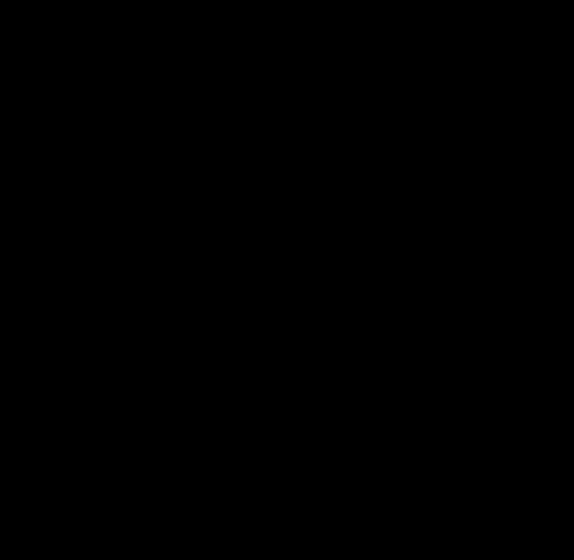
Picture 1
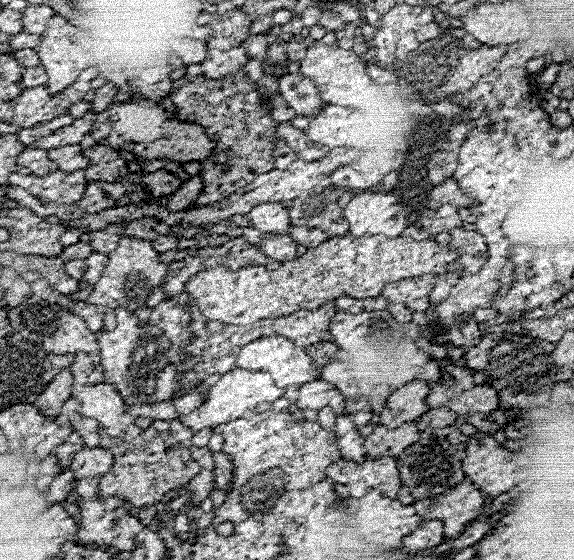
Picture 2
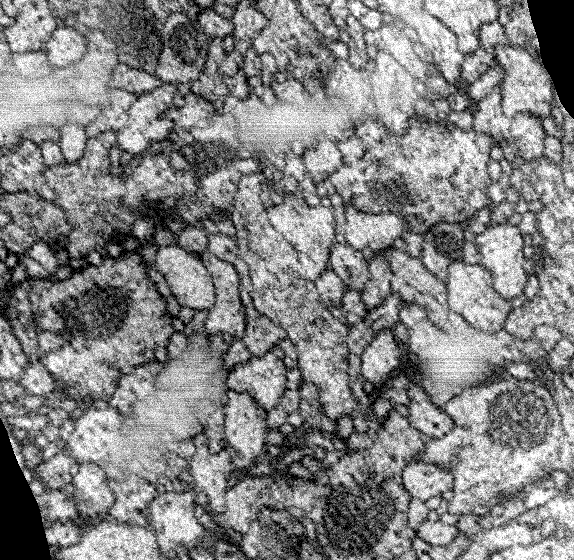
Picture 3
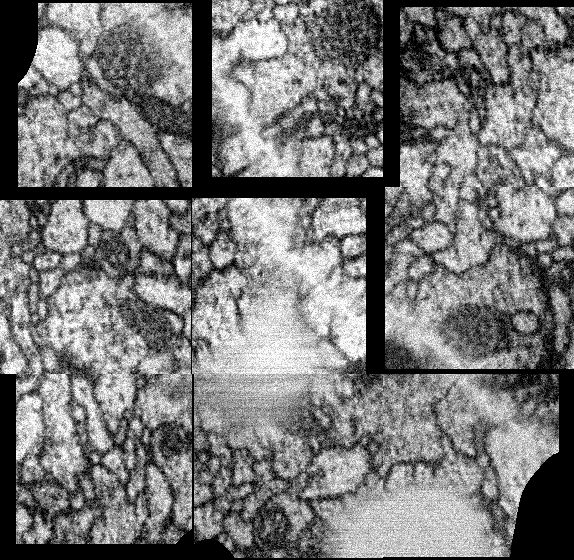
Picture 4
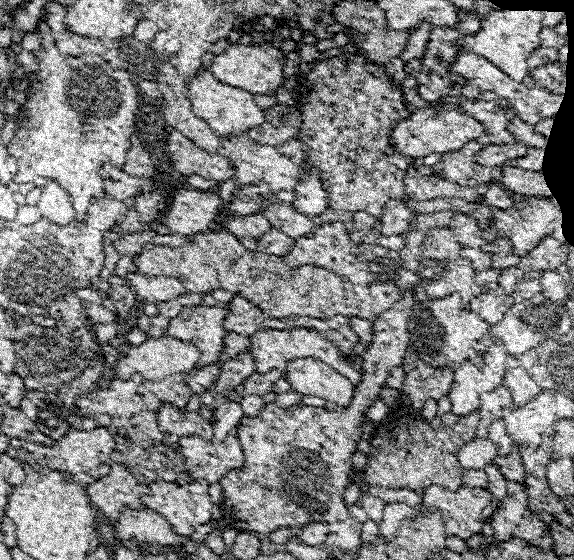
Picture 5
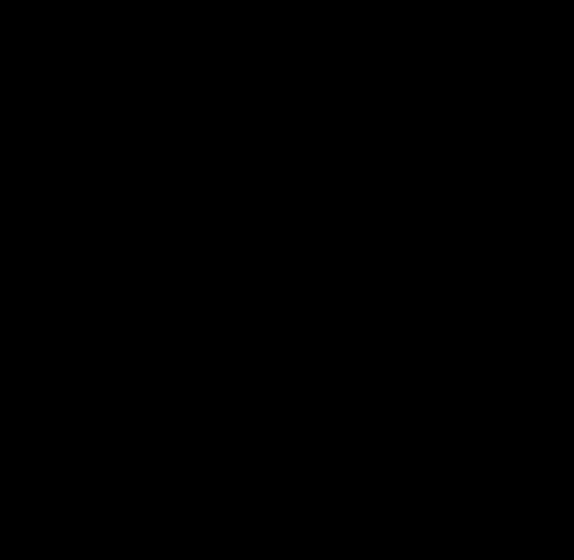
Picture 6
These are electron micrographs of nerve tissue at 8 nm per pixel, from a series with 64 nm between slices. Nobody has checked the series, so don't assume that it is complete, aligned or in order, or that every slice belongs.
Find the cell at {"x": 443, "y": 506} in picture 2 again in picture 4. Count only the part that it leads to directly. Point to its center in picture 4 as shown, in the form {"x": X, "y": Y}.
{"x": 534, "y": 159}

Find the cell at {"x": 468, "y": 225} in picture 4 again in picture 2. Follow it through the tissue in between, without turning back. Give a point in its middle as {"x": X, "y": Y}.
{"x": 382, "y": 474}

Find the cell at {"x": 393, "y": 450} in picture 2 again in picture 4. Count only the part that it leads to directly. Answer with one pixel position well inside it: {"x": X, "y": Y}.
{"x": 446, "y": 195}

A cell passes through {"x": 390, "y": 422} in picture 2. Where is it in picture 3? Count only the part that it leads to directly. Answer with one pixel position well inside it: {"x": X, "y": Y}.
{"x": 209, "y": 415}

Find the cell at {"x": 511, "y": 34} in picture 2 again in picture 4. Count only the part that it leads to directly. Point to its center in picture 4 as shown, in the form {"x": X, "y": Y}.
{"x": 55, "y": 54}

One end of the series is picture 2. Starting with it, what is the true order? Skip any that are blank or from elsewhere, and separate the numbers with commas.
2, 5, 3, 4

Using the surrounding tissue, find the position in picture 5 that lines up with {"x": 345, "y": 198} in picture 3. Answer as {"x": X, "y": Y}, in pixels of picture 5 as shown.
{"x": 351, "y": 202}

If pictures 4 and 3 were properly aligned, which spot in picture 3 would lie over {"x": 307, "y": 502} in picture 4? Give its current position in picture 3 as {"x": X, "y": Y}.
{"x": 167, "y": 79}

